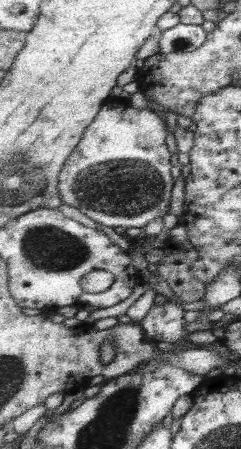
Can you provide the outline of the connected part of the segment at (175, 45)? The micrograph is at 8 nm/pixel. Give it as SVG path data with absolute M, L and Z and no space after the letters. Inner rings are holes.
M181 22L158 36L159 52L163 55L172 52L194 52L207 41L208 35L201 25Z

